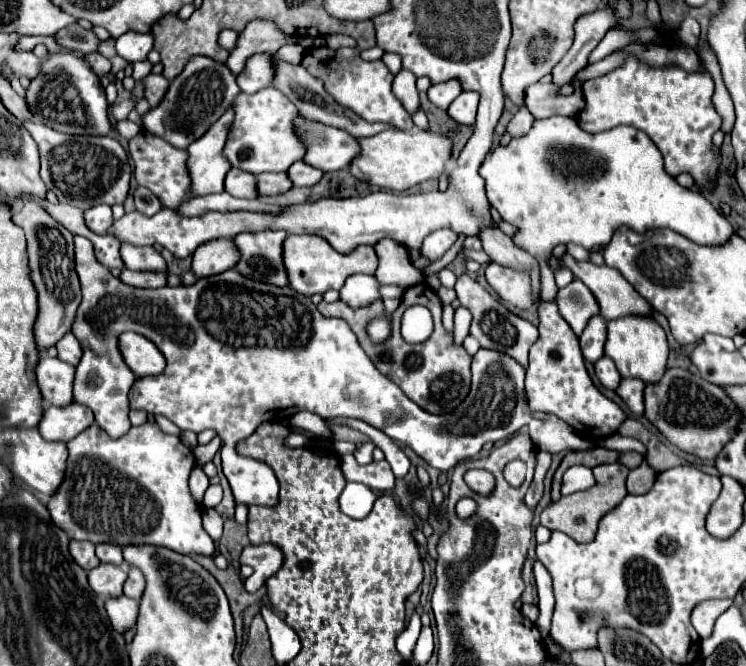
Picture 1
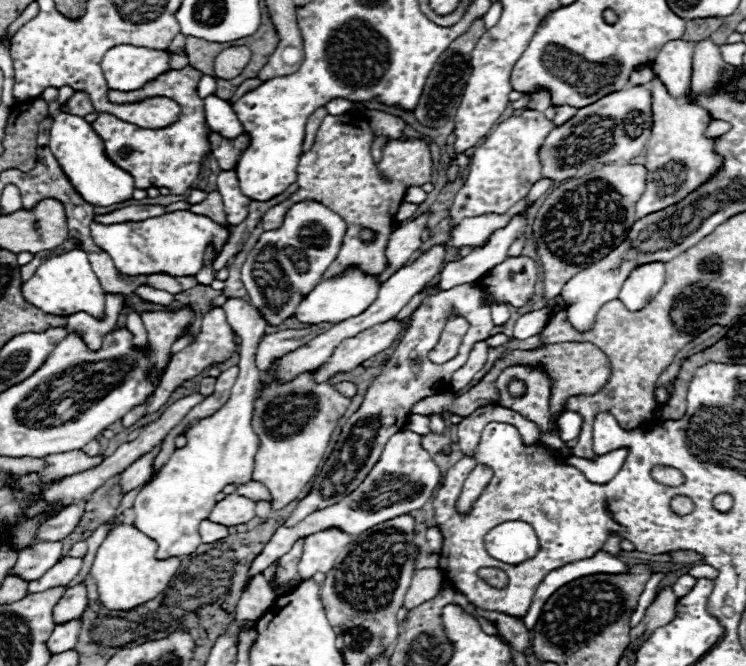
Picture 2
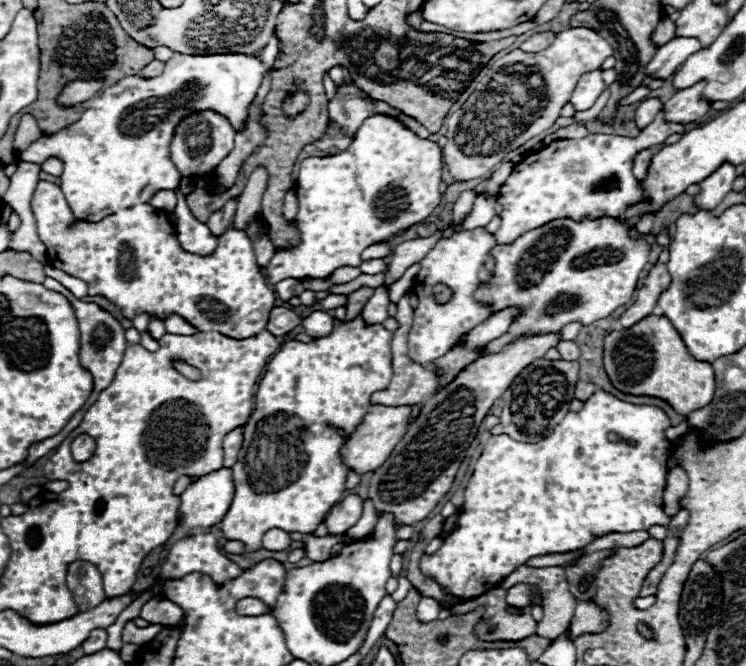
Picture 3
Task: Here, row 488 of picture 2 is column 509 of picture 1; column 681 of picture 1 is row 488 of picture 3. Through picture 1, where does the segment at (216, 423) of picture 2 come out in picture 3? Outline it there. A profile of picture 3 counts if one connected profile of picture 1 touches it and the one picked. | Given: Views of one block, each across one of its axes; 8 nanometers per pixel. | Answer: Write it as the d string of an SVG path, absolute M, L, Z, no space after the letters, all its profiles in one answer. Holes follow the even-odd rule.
M230 468L214 470L206 476L194 480L182 494L180 494L180 508L178 520L200 532L210 528L226 516L234 498L234 482Z

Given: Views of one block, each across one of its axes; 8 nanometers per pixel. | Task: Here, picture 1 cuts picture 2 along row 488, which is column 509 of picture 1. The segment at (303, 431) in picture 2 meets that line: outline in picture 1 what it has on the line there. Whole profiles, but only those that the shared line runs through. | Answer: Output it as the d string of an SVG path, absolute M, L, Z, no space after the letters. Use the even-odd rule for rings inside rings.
M492 262L486 266L486 280L504 302L510 302L520 308L534 308L528 274L508 270L506 266Z

